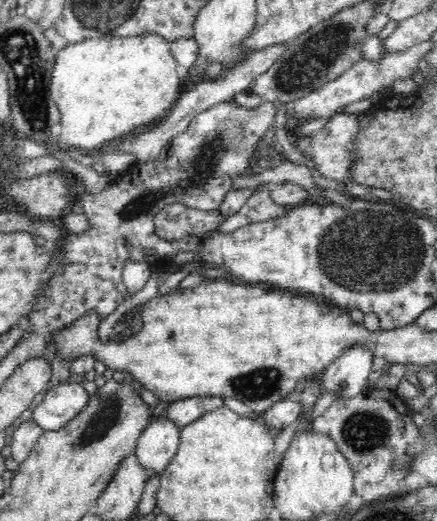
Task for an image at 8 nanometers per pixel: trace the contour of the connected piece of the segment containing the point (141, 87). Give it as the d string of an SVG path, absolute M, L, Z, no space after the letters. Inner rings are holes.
M151 32L151 34L139 34L127 37L103 37L103 38L85 38L83 42L75 42L68 44L56 55L56 62L52 70L52 82L50 92L52 98L57 103L60 110L61 132L59 137L65 147L71 148L95 148L95 146L105 147L114 141L127 137L136 131L139 131L145 124L148 124L156 118L161 118L168 113L168 110L178 100L180 94L180 84L182 82L181 75L177 72L177 60L173 57L170 50L170 42L167 41L161 34Z

